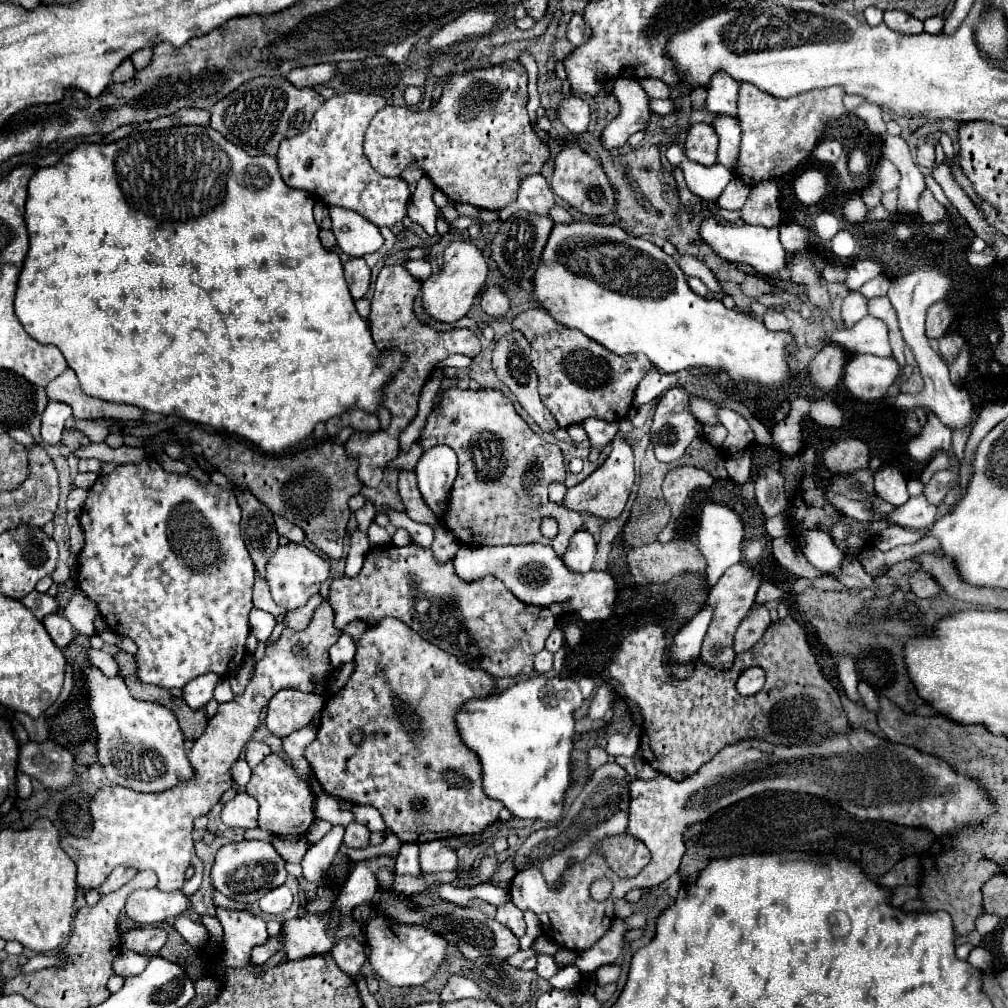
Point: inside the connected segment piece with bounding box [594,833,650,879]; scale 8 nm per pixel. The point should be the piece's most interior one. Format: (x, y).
(627, 857)

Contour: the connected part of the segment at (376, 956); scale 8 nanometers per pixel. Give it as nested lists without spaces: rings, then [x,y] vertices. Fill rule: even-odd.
[[[378,915],[366,927],[370,945],[370,965],[390,985],[398,987],[424,985],[444,961],[444,951],[448,943],[440,935],[432,933],[426,925],[402,925],[384,915]]]

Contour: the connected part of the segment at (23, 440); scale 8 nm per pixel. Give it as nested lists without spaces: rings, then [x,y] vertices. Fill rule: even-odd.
[[[10,427],[7,431],[8,435],[16,440],[18,443],[21,443],[25,447],[30,447],[36,443],[33,436],[23,427]]]

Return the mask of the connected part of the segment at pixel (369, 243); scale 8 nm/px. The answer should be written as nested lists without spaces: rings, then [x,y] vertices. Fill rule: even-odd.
[[[330,207],[330,219],[332,231],[336,235],[336,245],[348,257],[362,257],[374,253],[384,243],[380,229],[356,211],[344,207]]]

